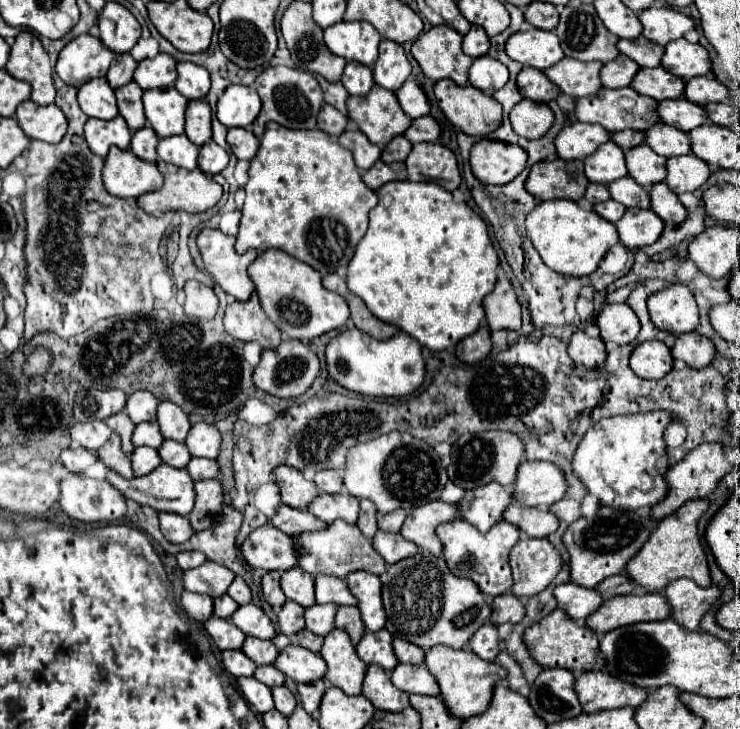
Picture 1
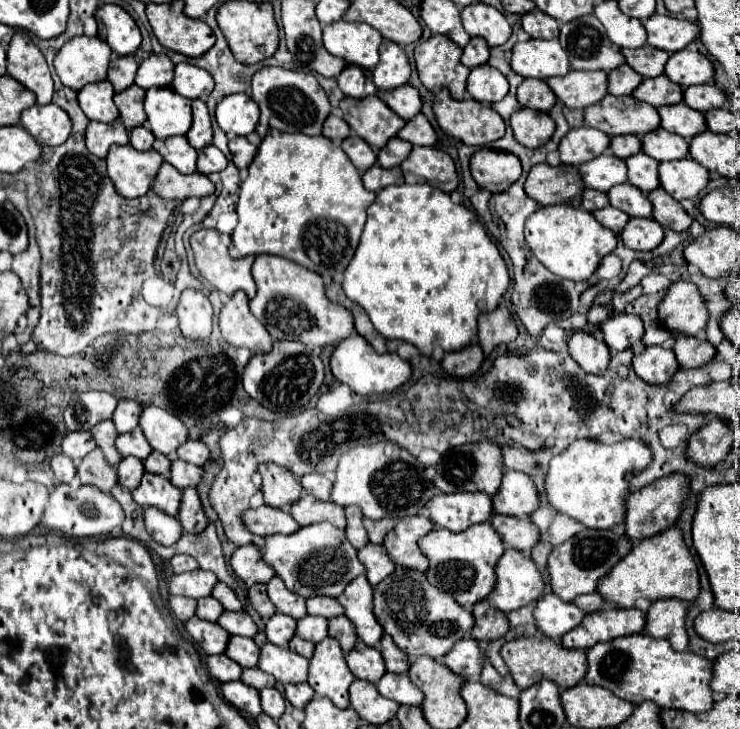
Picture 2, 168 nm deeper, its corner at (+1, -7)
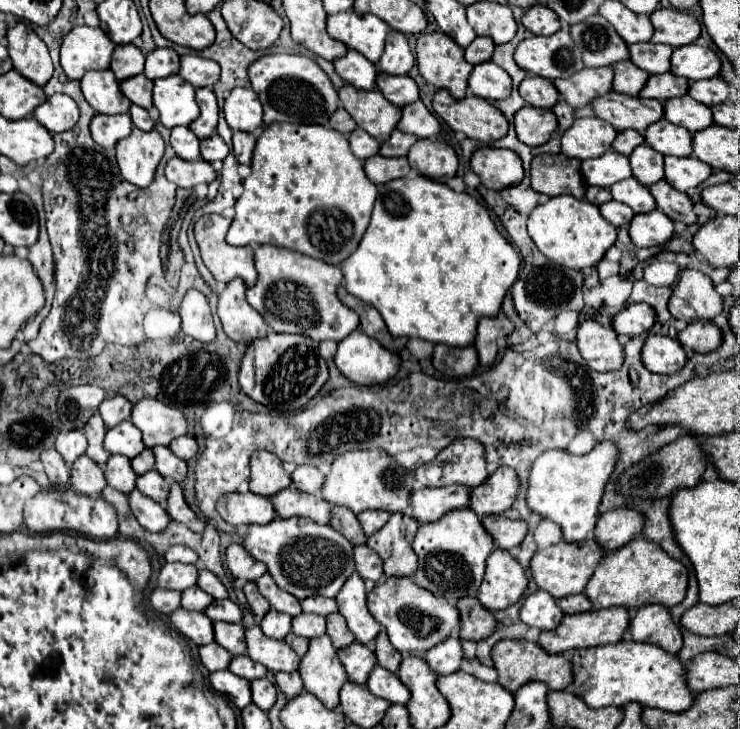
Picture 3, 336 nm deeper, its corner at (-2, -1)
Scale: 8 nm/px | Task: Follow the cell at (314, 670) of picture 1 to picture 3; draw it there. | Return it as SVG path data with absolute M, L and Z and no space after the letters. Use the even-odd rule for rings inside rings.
M258 626L246 630L246 644L246 654L272 672L296 672L300 666L300 656L292 652L284 640L264 636L264 632Z

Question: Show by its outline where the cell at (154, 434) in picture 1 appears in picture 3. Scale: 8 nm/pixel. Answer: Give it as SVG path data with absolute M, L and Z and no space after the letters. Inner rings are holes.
M124 420L108 430L104 448L110 450L112 454L124 454L128 458L136 458L146 446L140 438L140 430L130 420Z

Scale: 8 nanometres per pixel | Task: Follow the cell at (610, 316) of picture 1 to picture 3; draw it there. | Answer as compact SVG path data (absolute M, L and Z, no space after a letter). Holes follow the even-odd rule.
M638 302L638 304L630 304L622 312L618 312L612 320L612 328L616 330L616 334L632 338L642 332L648 332L652 328L654 320L656 320L654 310L648 304Z

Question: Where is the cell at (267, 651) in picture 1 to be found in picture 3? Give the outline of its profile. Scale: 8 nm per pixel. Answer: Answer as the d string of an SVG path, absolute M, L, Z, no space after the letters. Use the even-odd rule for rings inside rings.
M214 622L214 638L216 642L226 648L232 656L246 654L244 644L244 626L242 624L228 624L228 622Z

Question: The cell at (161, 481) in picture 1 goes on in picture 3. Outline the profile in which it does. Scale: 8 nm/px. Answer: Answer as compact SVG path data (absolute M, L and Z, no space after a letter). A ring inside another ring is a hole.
M156 470L138 476L136 488L138 488L144 496L152 498L154 502L166 506L166 500L168 500L168 494L170 494L170 484L168 484Z

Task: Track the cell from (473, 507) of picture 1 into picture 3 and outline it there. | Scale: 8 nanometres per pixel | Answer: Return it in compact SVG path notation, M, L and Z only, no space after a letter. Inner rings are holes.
M452 484L442 488L412 490L412 516L420 522L436 522L450 510L470 508L470 488Z

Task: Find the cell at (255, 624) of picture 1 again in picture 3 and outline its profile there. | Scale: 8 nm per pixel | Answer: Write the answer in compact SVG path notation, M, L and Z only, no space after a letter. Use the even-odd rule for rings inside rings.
M214 600L212 606L208 606L208 612L204 612L210 620L224 620L224 622L242 622L242 610L232 600Z

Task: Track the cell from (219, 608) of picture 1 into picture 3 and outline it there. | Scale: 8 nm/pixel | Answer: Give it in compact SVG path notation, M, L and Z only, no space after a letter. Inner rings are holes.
M198 586L188 588L182 592L182 608L186 610L194 610L194 612L204 612L210 604L212 604L212 596L208 596L208 592L200 590Z

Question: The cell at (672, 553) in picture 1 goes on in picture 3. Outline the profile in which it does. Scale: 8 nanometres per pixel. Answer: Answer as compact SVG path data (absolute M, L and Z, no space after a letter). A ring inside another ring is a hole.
M634 538L626 546L614 550L600 562L594 576L586 586L586 596L592 600L594 610L610 606L626 606L630 610L644 604L676 606L684 600L688 588L688 568L668 556L656 542L648 538Z

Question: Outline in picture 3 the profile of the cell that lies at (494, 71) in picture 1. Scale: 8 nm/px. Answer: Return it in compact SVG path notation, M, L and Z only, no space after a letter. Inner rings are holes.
M492 60L476 64L470 74L470 92L484 100L502 100L512 92L510 74Z

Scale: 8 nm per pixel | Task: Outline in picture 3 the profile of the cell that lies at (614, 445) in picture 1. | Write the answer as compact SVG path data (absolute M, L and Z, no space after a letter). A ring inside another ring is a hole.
M600 442L584 456L570 454L568 450L548 450L532 464L526 502L540 516L560 524L566 542L582 542L596 528L598 508L618 460L620 450L612 442Z

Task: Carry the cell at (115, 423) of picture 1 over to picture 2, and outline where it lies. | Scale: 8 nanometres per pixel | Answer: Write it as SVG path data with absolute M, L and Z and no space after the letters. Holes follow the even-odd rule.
M103 420L101 424L95 424L89 432L91 432L93 440L97 442L97 448L101 448L105 452L105 460L109 460L111 466L117 466L119 460L121 460L121 456L115 450L117 432L115 432L113 422L111 420Z

